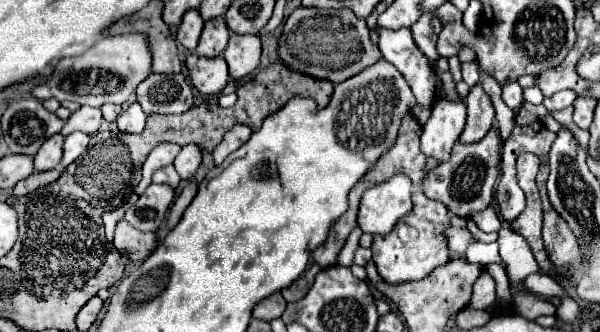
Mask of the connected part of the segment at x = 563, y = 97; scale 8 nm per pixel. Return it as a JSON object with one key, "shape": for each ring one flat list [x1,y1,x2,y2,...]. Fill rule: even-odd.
{"shape":[[562,90,562,92,556,92,548,98,544,98,544,106,554,112,554,110,562,110,562,108,568,108,574,104,574,100,578,98,578,94,574,90]]}

